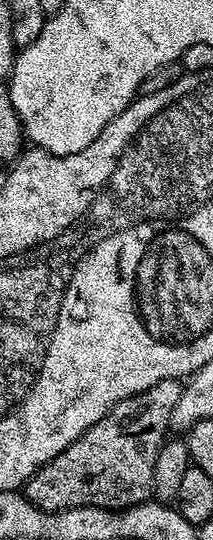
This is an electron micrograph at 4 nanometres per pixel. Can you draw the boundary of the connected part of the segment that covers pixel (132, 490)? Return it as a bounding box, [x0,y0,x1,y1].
[25,379,182,513]

